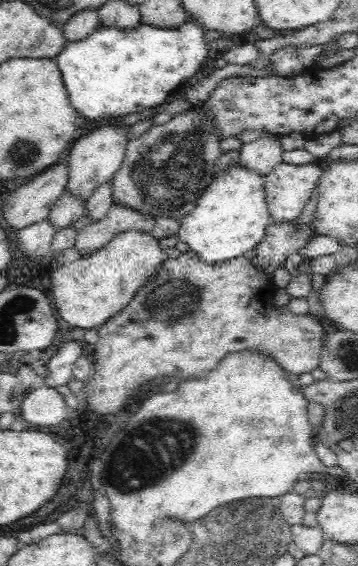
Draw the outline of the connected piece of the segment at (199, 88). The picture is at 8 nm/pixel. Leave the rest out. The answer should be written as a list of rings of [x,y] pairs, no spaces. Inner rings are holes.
[[[228,64],[223,69],[217,69],[212,72],[210,75],[203,77],[195,85],[190,87],[186,92],[186,98],[188,104],[203,104],[208,102],[211,98],[211,94],[218,88],[222,80],[232,77],[242,77],[242,76],[251,76],[251,77],[270,77],[270,71],[267,69],[256,70],[251,65],[236,65]]]

